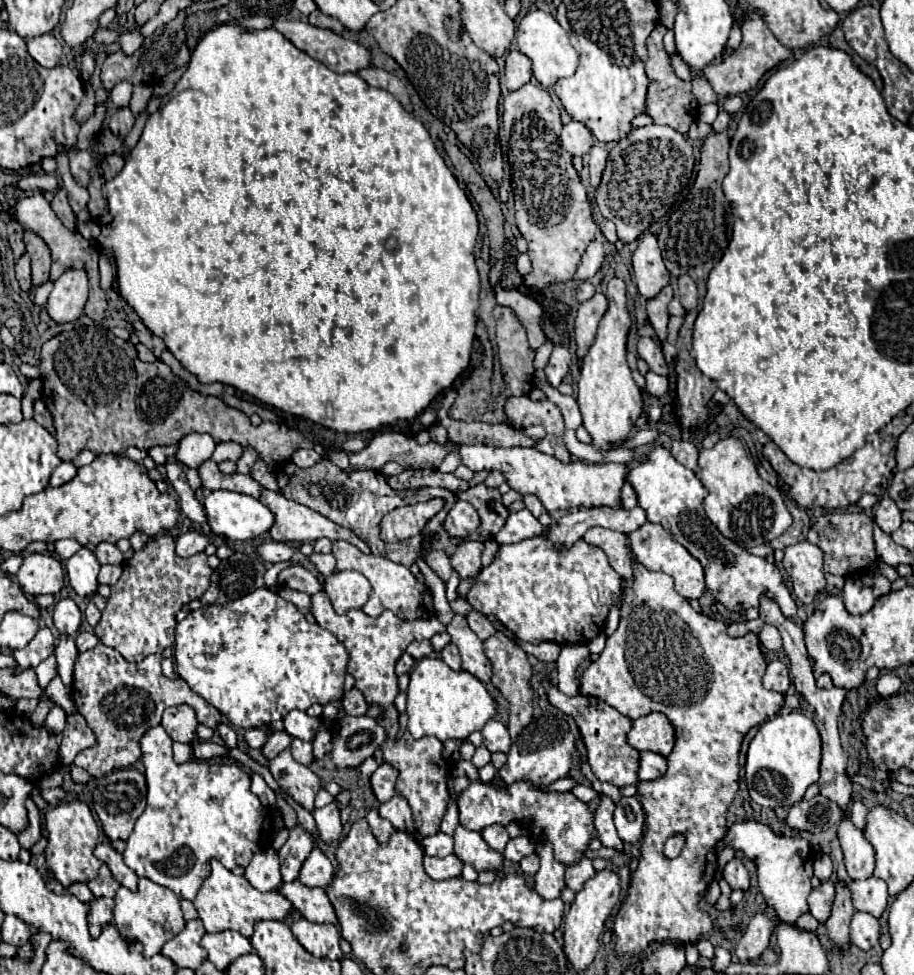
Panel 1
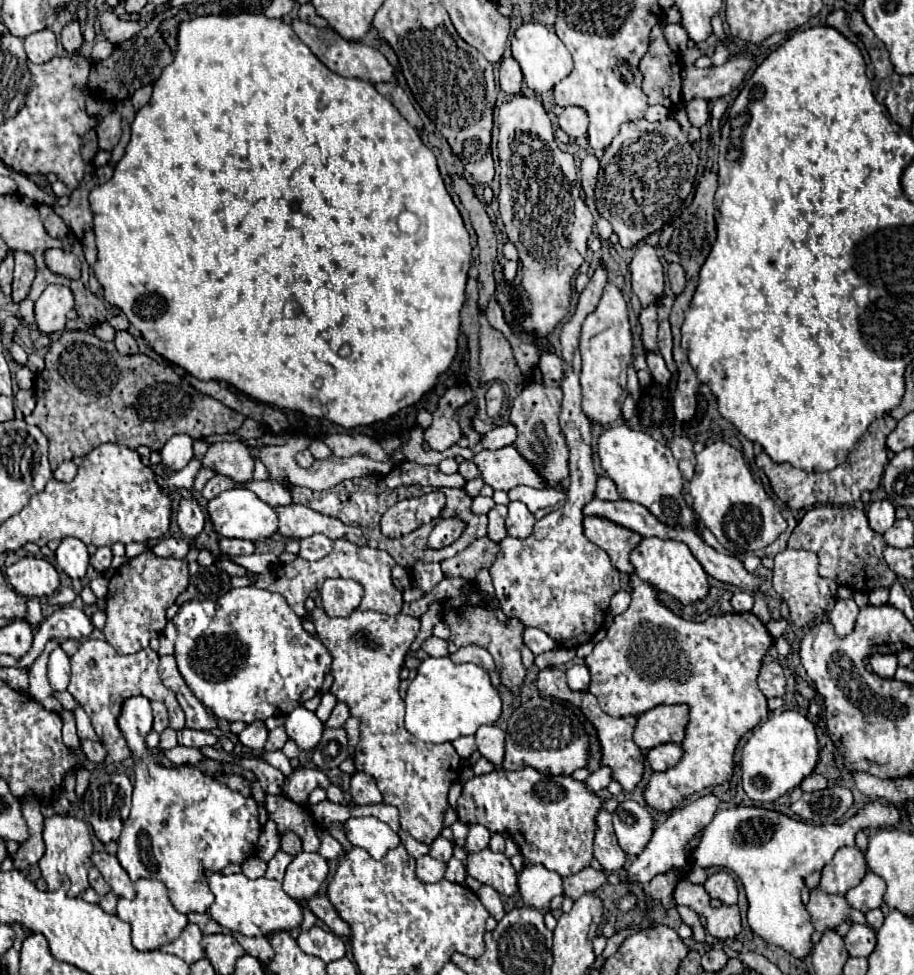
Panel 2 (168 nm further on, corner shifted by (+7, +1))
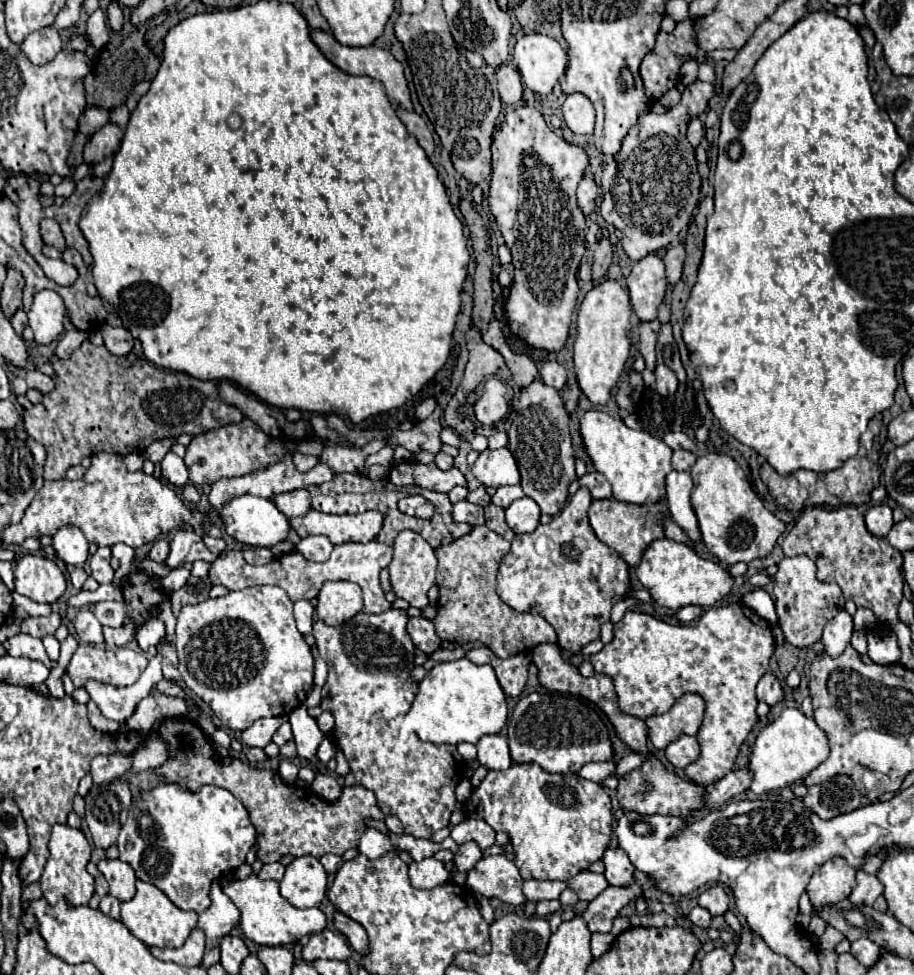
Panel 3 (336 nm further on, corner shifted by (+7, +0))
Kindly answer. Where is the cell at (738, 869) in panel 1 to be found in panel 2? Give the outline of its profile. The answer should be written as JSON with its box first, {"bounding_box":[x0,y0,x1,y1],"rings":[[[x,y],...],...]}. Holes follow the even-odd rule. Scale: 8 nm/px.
{"bounding_box":[703,872,737,906],"rings":[[[717,872],[703,882],[703,888],[711,898],[719,898],[725,906],[737,904],[737,886],[735,878],[729,872]]]}

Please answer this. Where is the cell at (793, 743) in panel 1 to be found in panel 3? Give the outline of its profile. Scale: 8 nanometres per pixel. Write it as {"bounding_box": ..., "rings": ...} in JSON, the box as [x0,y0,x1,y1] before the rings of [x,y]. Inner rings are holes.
{"bounding_box":[749,709,829,795],"rings":[[[785,709],[775,721],[771,721],[761,733],[757,735],[751,755],[749,755],[749,769],[753,773],[751,791],[757,795],[765,795],[775,789],[789,787],[797,781],[803,781],[813,769],[817,769],[829,755],[827,737],[817,727],[817,723],[805,717],[799,709]]]}

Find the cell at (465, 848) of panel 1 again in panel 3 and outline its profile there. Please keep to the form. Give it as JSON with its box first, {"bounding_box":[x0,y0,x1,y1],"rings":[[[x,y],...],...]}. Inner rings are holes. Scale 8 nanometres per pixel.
{"bounding_box":[467,855,525,905],"rings":[[[505,855],[483,857],[467,875],[467,887],[483,897],[497,897],[507,905],[525,903],[519,869]]]}

